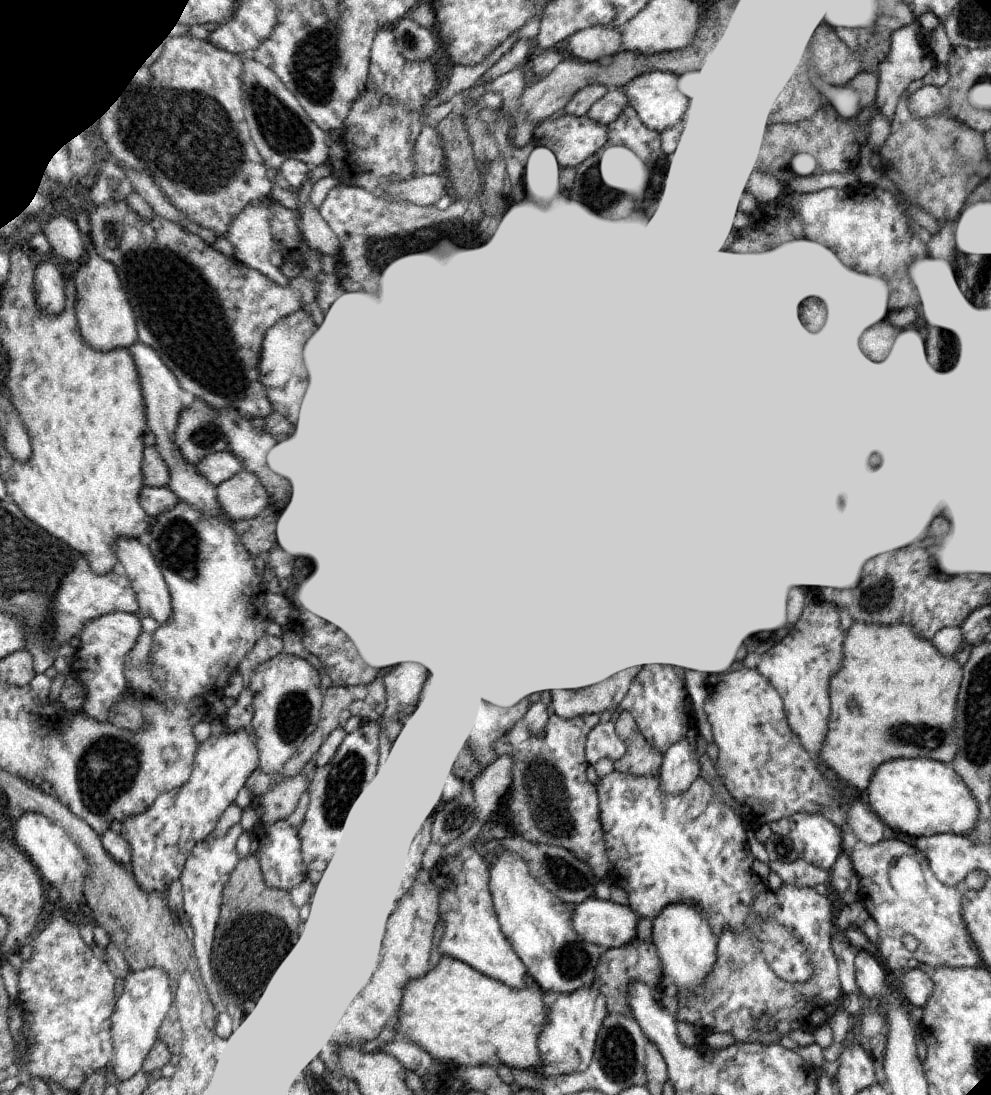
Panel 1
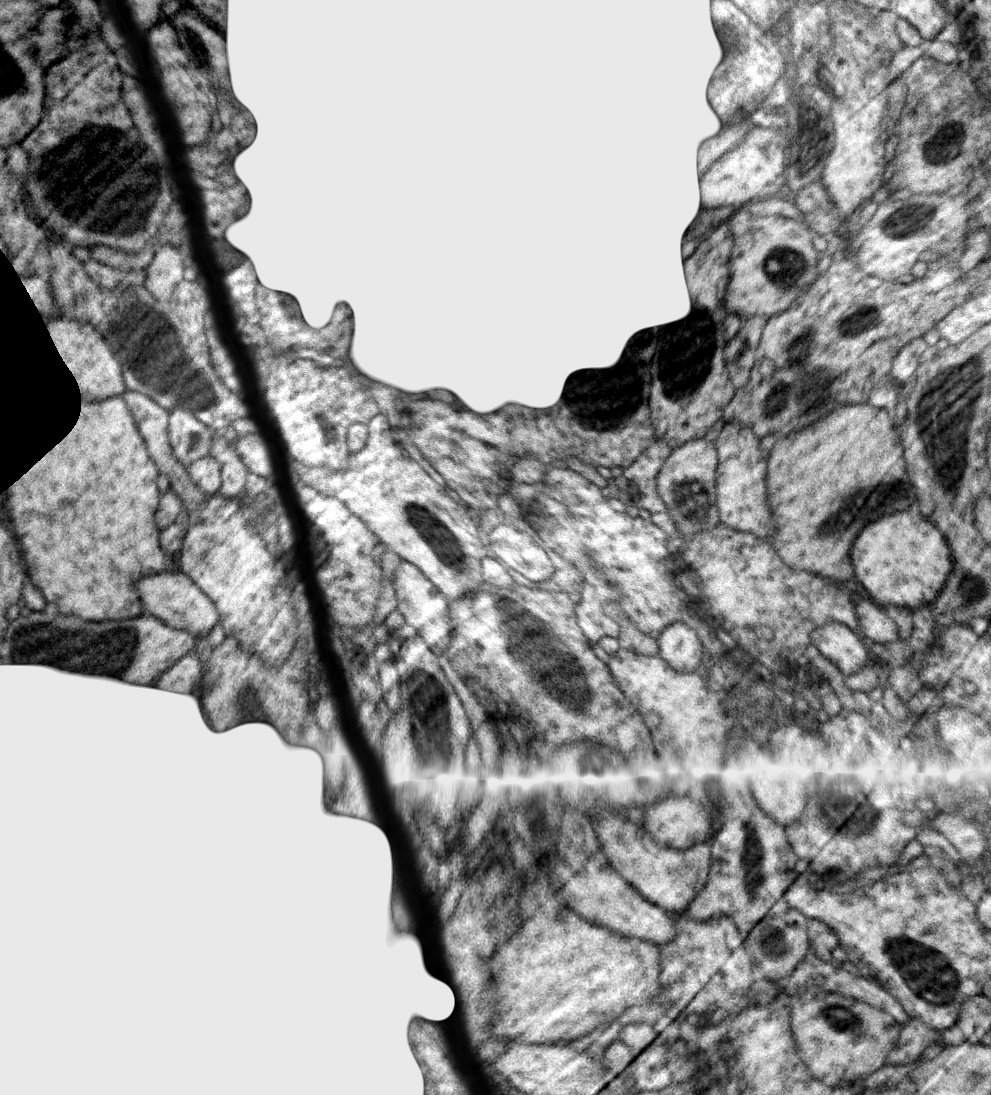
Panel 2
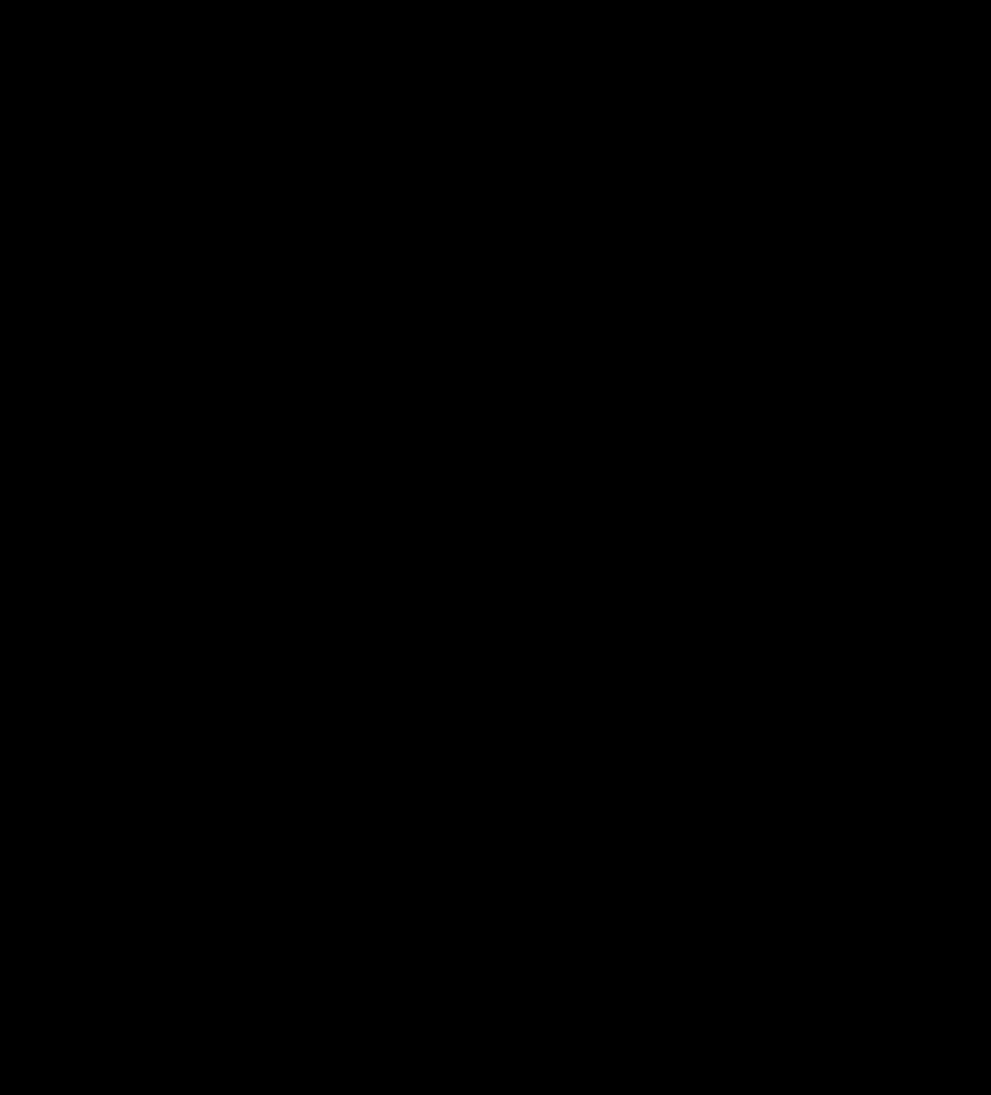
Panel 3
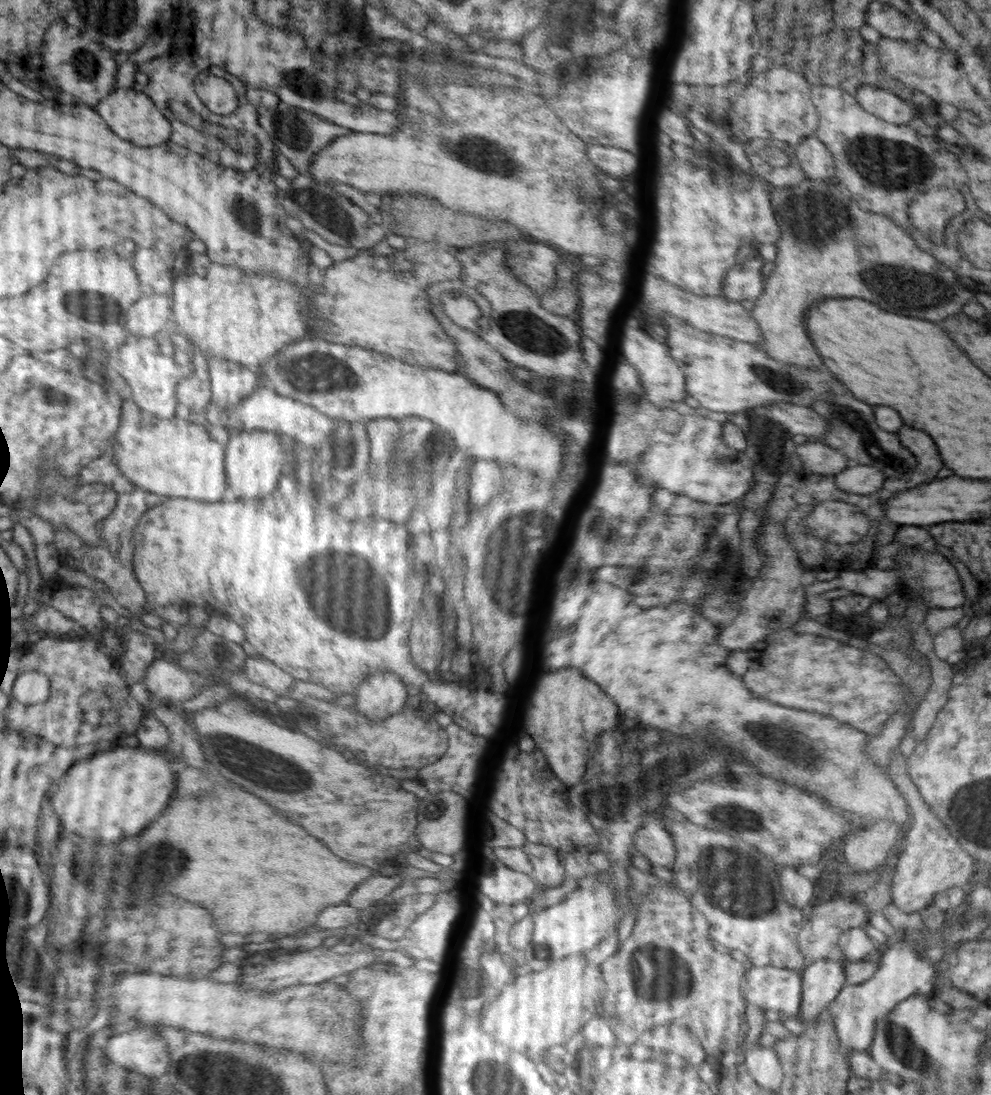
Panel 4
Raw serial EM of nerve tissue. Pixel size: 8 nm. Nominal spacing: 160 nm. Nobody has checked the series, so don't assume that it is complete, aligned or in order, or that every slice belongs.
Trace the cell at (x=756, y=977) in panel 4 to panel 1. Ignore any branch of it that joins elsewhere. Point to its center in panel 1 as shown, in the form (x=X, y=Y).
(x=660, y=97)

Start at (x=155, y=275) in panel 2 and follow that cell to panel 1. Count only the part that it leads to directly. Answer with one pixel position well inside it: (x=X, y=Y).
(x=250, y=236)

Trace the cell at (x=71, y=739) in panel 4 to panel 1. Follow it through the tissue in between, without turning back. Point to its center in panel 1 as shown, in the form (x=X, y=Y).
(x=936, y=922)

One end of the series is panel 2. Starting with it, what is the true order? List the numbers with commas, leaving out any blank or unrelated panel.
2, 1, 4

